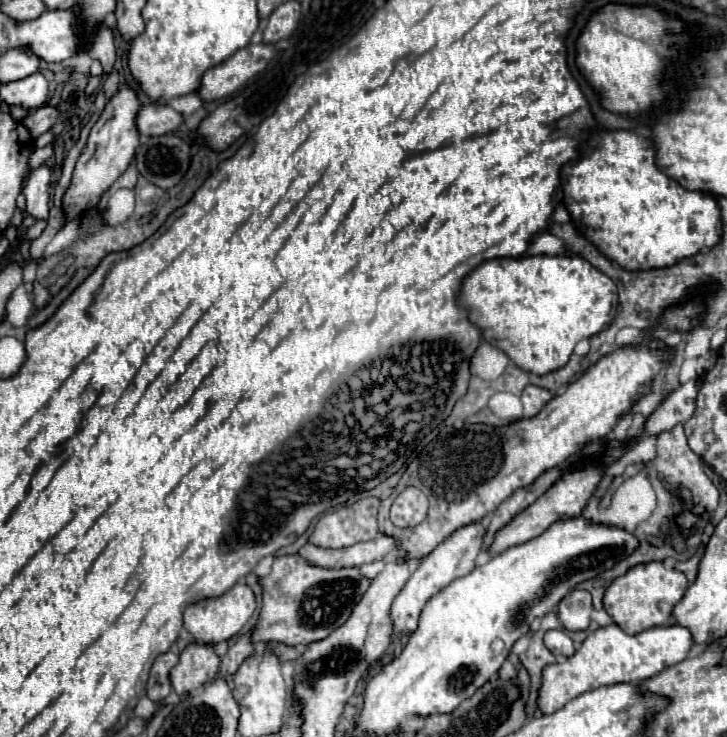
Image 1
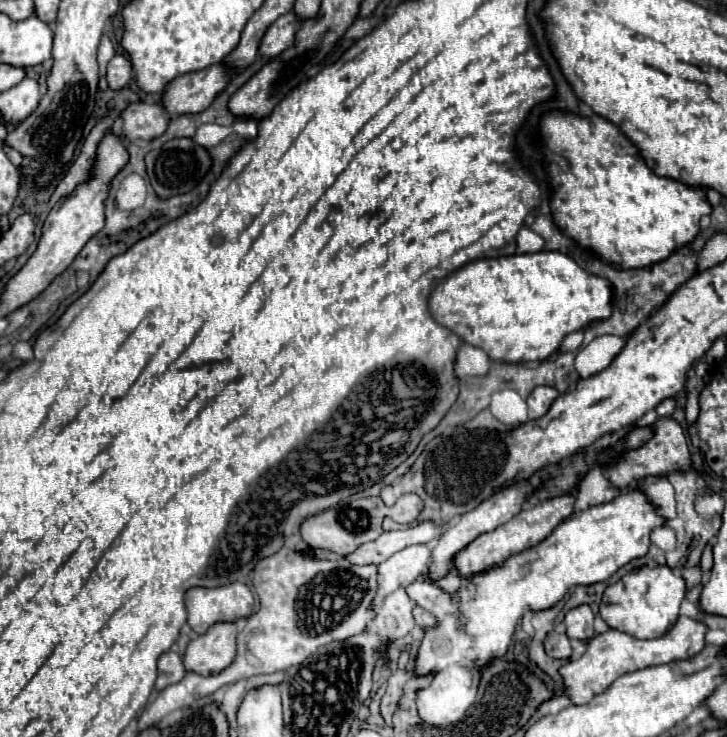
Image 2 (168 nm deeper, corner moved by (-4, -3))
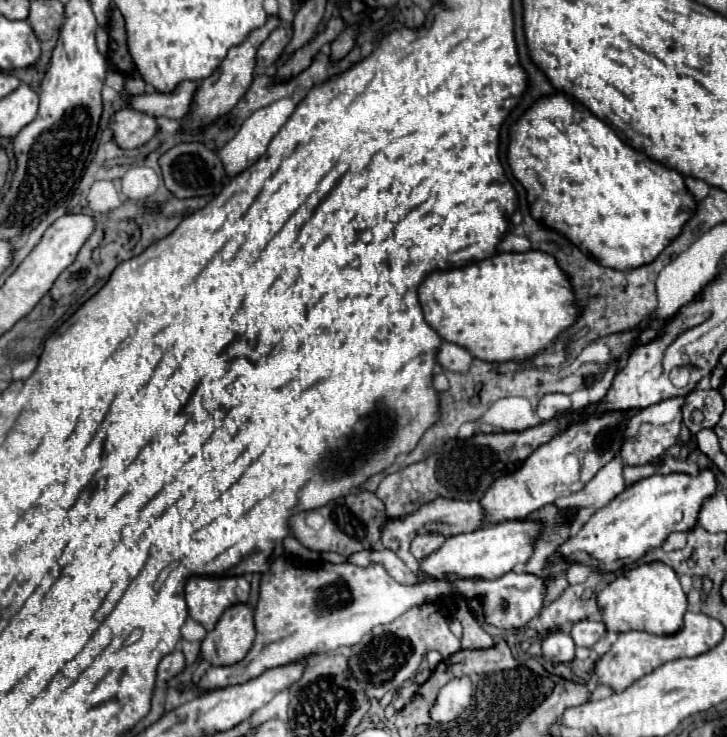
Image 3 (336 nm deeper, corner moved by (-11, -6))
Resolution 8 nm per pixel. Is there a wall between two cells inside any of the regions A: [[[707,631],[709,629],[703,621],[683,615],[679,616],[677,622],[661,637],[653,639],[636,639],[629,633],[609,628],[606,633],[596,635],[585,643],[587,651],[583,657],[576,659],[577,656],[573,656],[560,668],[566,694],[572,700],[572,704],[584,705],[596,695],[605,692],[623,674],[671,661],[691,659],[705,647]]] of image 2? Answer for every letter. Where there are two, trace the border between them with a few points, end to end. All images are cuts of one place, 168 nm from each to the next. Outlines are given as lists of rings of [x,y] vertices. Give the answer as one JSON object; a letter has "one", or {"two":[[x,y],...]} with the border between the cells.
{"A":"one"}

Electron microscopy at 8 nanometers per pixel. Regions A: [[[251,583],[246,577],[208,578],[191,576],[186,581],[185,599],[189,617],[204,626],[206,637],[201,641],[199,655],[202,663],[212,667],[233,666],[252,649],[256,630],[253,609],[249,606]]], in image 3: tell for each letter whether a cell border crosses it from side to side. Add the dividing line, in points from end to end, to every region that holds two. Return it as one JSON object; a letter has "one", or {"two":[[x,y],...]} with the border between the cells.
{"A":{"two":[[248,603],[236,603],[228,607],[219,616],[215,626],[207,632]]}}

